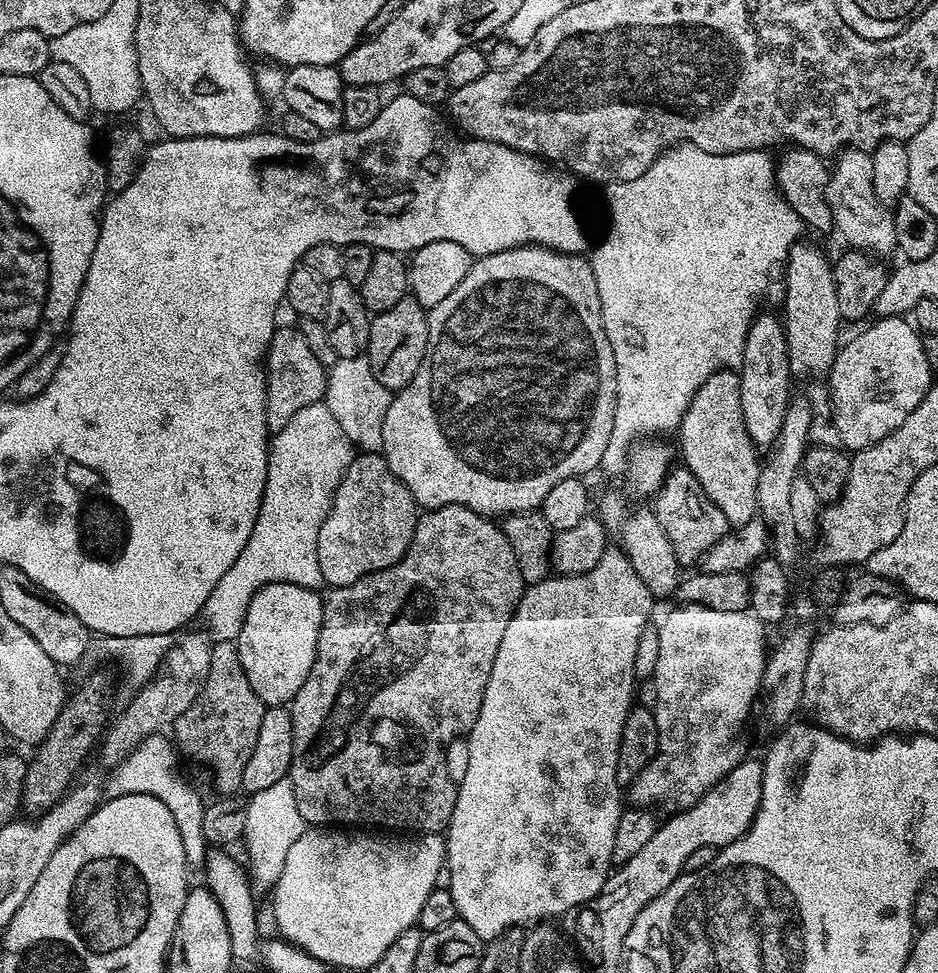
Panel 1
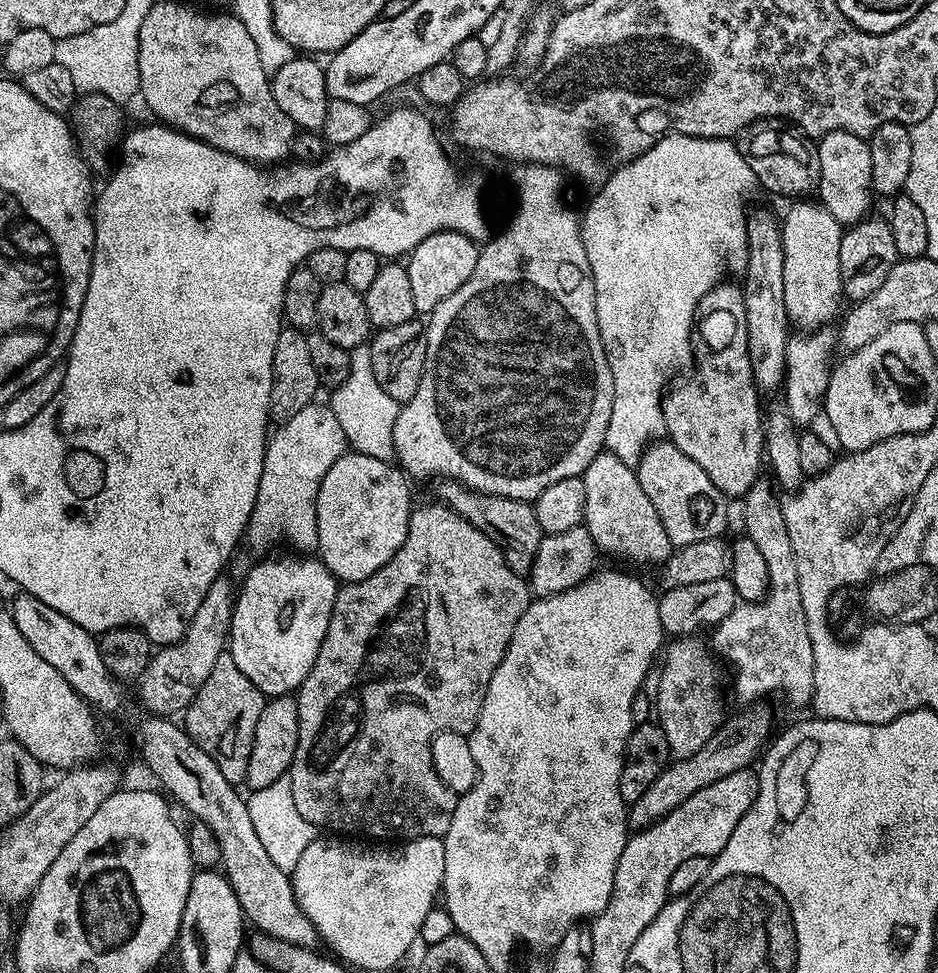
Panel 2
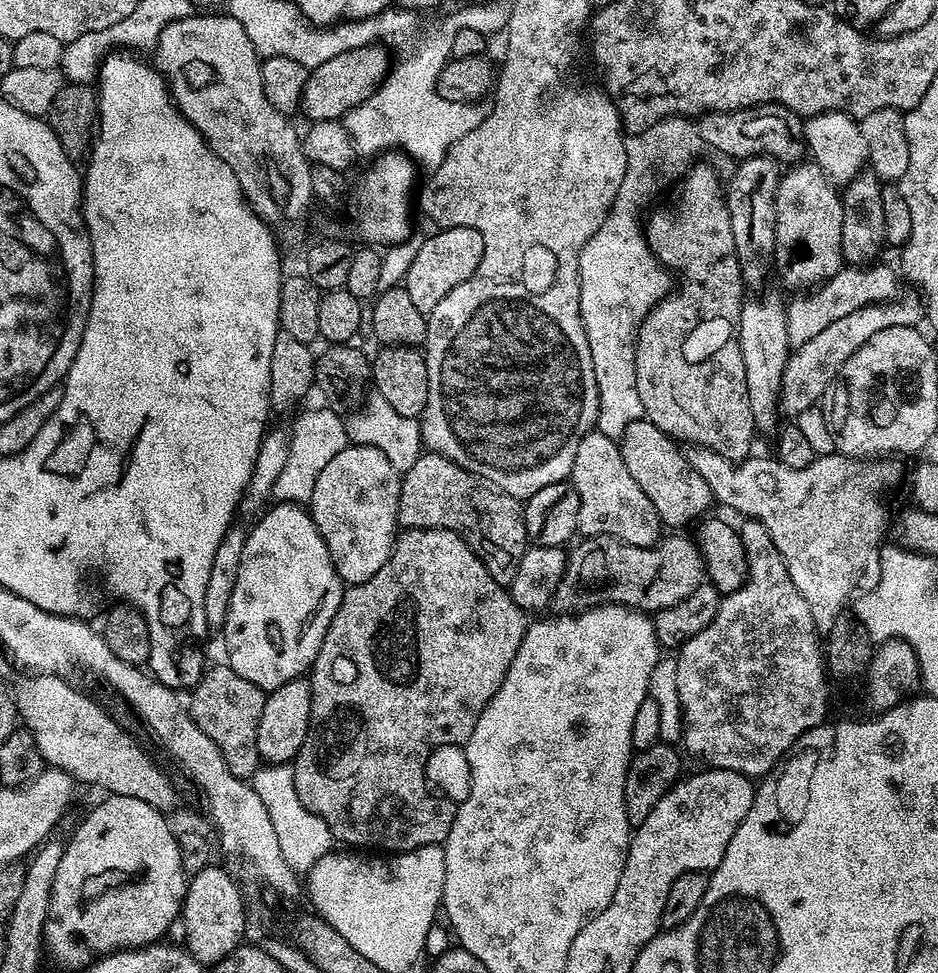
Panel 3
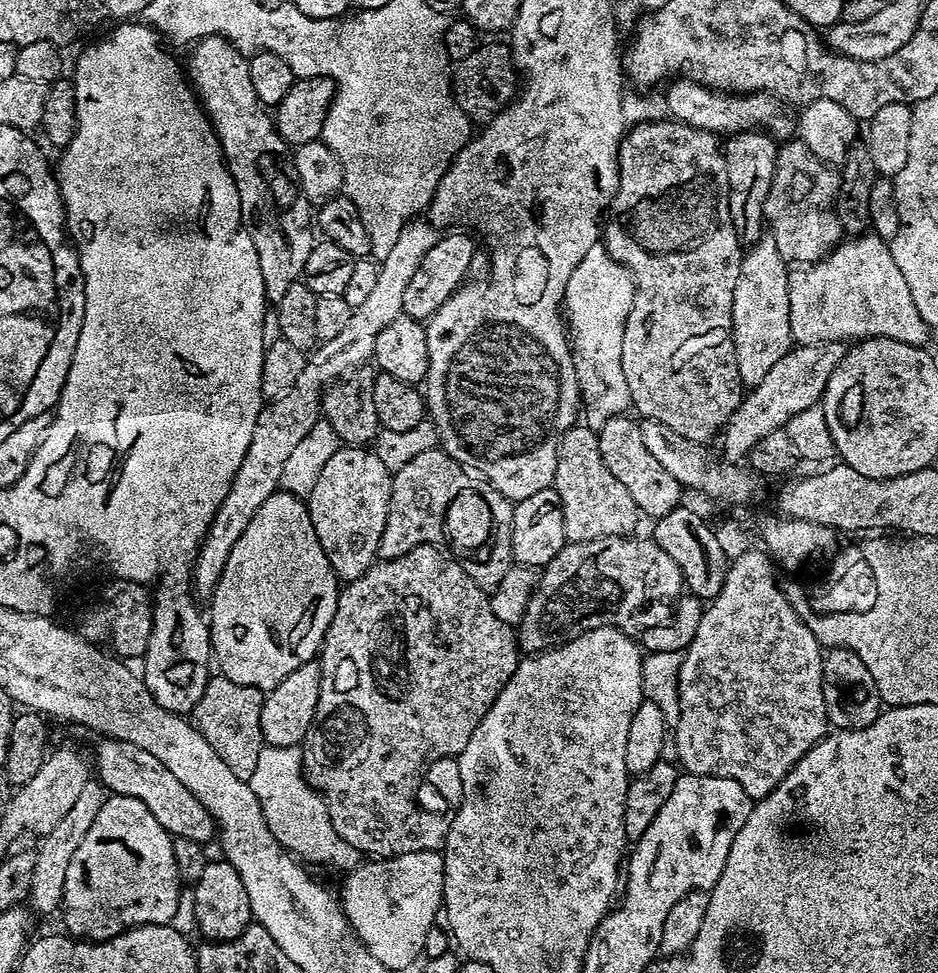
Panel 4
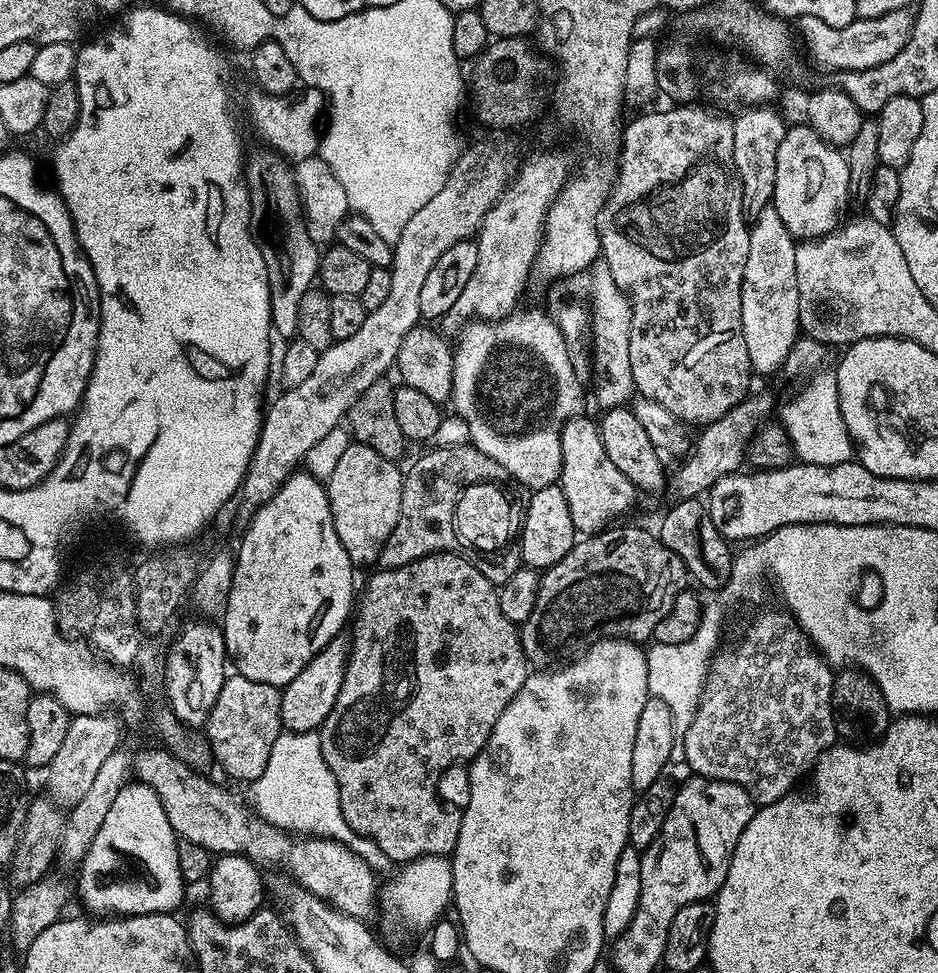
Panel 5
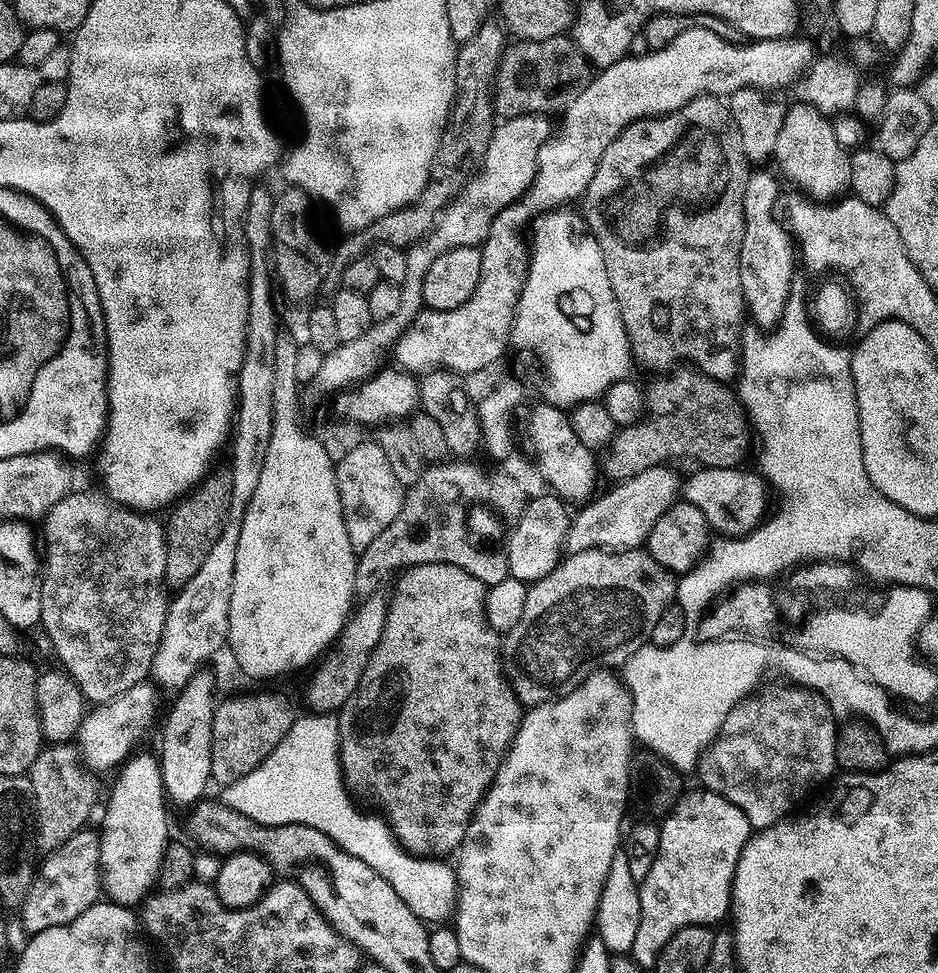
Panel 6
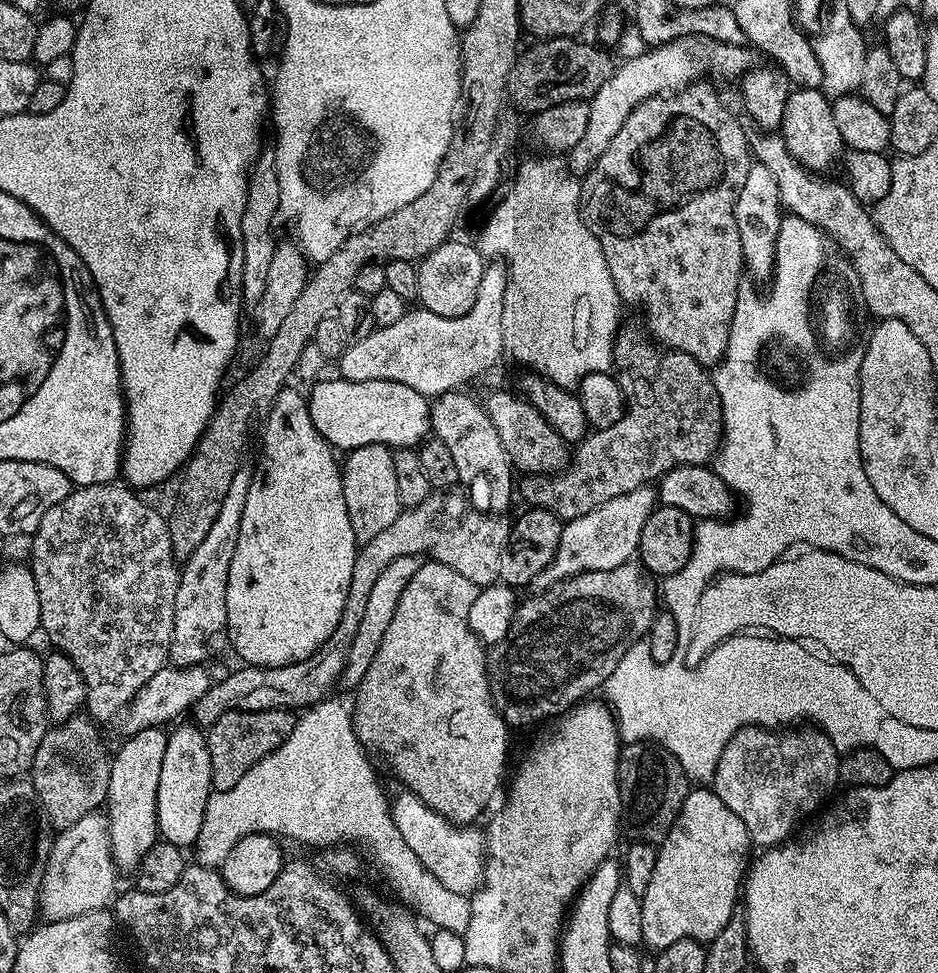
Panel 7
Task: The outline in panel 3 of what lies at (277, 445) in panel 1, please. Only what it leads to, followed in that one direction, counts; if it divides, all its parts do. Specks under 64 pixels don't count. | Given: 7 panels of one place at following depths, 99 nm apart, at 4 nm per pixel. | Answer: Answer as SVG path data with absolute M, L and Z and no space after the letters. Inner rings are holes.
M327 406L319 407L302 413L297 418L296 425L290 428L286 466L282 466L282 474L278 474L278 480L274 482L272 490L272 496L277 501L307 505L314 494L314 482L318 482L318 474L322 474L326 462L330 462L334 454L347 448L350 443L345 428L345 417Z

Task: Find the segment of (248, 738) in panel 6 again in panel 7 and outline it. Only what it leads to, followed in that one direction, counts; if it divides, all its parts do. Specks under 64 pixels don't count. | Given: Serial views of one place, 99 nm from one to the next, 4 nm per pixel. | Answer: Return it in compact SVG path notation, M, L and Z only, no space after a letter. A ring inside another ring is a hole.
M286 708L222 714L218 718L218 722L214 722L214 726L207 729L206 732L206 743L210 750L210 766L212 767L213 792L230 790L230 786L235 786L242 779L242 774L246 774L246 770L250 770L258 762L262 762L262 758L266 758L274 750L278 750L278 746L282 746L282 742L286 742L286 738L290 738L290 730L294 730L296 722L297 717Z

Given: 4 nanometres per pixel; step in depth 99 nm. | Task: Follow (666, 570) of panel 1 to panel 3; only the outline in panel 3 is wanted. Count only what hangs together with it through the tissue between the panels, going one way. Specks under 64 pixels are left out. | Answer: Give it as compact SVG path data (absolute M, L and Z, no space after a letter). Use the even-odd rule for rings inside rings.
M595 430L578 442L570 477L572 488L578 494L578 532L581 537L613 536L622 544L651 548L661 539L662 525L650 498L642 494L642 486L634 482L626 462L622 462L619 443L613 437Z

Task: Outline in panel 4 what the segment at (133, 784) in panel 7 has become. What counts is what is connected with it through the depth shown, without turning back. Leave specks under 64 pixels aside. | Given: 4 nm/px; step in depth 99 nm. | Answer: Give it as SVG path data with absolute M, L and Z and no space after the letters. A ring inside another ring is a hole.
M109 795L66 870L62 913L64 924L68 927L65 928L67 935L84 942L103 942L143 924L172 924L180 908L182 889L172 841L173 837L169 836L158 818L154 818L154 814L150 814L138 798Z

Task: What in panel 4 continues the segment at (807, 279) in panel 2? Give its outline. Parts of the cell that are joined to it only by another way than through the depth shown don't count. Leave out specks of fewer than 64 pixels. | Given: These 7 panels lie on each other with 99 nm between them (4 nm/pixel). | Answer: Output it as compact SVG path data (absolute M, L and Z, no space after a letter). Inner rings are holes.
M793 138L779 145L770 194L764 203L764 219L785 262L796 266L815 264L841 243L842 229L836 217L839 190L837 169L820 160L803 140Z

